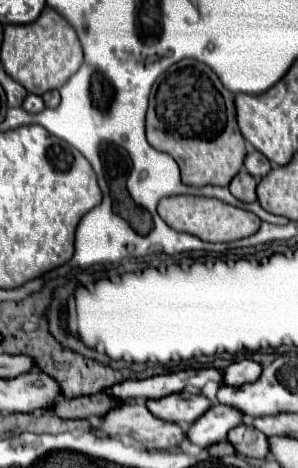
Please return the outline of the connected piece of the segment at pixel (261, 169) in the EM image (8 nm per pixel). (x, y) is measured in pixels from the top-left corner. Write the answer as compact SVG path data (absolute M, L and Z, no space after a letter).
M257 150L249 152L247 158L245 158L245 170L255 178L255 180L261 180L269 170L271 170L271 162Z

